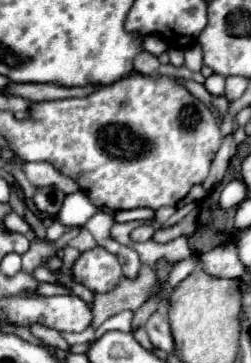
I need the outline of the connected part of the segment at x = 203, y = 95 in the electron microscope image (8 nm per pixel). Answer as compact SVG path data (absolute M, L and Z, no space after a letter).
M184 80L184 86L196 96L196 98L200 98L200 100L204 100L204 104L208 104L212 110L214 110L214 106L210 104L210 100L212 100L212 96L206 92L206 88L202 86L202 84L196 84L196 82L190 82L190 80Z

